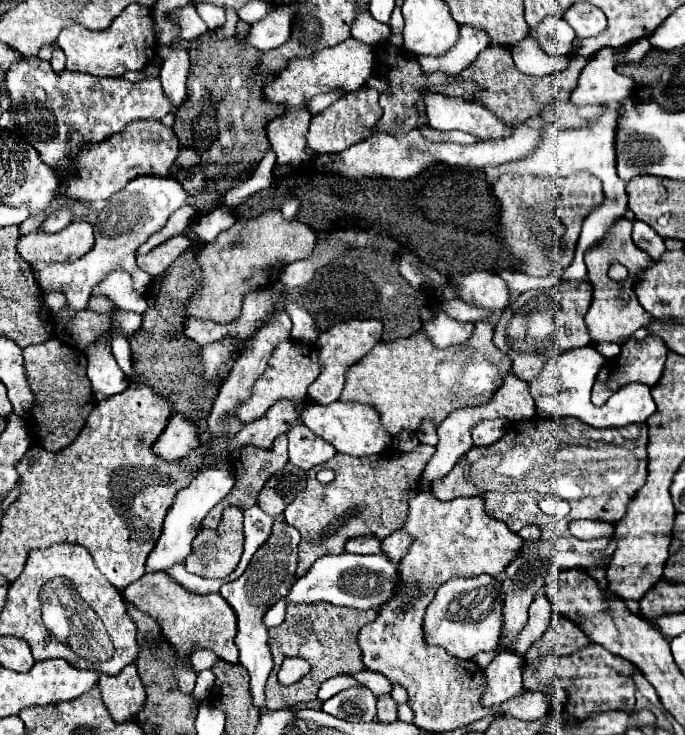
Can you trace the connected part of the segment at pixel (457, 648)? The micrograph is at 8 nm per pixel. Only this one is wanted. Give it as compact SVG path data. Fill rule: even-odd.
M453 577L437 589L435 599L427 607L425 635L433 645L445 647L459 659L473 659L481 651L495 651L503 629L503 605L501 583L495 577Z

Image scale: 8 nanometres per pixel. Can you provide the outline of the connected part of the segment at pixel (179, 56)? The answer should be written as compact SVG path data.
M161 47L159 55L161 59L165 59L159 71L159 79L163 83L165 97L171 101L173 113L175 113L181 107L181 103L187 99L185 79L189 71L189 55L185 49L173 51L171 47Z

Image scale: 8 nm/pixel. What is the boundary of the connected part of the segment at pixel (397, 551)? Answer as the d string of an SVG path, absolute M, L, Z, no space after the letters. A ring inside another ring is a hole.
M395 531L389 537L381 539L381 553L389 559L389 561L399 561L405 555L405 549L411 545L411 537L403 531Z

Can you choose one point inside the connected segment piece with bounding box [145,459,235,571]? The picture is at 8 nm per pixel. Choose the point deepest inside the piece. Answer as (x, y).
(191, 504)

